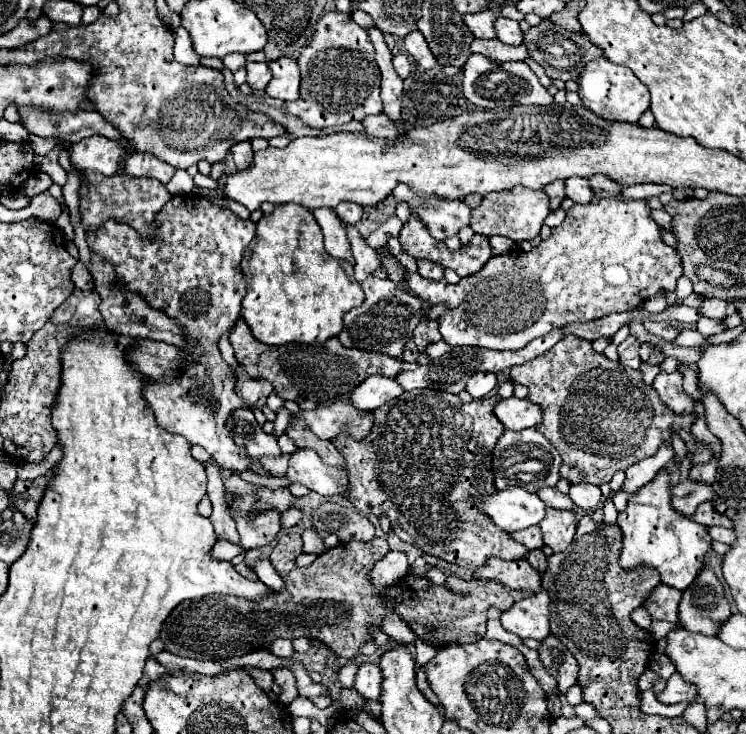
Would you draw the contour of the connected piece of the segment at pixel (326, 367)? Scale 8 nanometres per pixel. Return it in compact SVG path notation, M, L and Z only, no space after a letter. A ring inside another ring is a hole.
M238 319L234 329L230 331L230 343L234 347L234 355L238 363L246 369L246 373L254 379L266 379L274 385L276 393L284 401L304 401L310 399L314 403L332 403L344 395L348 395L360 381L368 375L386 375L396 377L404 365L402 359L390 357L386 353L348 349L340 345L336 337L328 339L324 345L298 345L290 343L284 347L270 347L260 343L252 333L246 321Z

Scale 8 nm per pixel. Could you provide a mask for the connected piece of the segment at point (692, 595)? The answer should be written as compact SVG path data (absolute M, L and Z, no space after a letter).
M702 569L694 585L684 591L680 601L680 625L688 631L716 637L720 625L730 619L730 603L726 591L712 569Z

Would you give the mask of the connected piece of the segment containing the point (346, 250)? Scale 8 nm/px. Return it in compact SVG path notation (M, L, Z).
M324 207L324 209L314 209L312 213L314 213L318 225L322 227L326 251L332 253L332 257L336 257L336 259L346 259L346 261L354 263L354 257L350 251L350 241L346 235L346 227L344 227L342 219L338 217L336 209Z

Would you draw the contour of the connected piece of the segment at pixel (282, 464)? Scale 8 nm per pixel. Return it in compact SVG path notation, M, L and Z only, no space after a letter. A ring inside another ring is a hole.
M282 455L280 461L272 461L272 457L264 457L264 467L276 475L276 477L284 477L286 467L288 467L288 455Z

